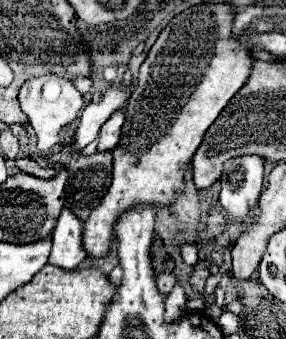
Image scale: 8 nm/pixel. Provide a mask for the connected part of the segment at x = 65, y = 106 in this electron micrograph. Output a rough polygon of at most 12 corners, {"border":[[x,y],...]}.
{"border":[[53,74],[29,78],[19,104],[49,150],[73,122],[83,96]]}

